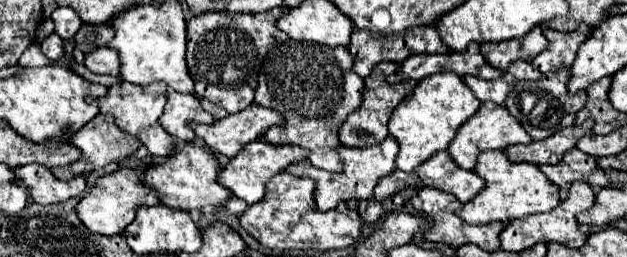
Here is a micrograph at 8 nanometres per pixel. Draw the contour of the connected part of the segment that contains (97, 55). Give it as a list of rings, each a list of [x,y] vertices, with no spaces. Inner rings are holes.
[[[98,47],[98,49],[92,51],[90,55],[86,55],[84,65],[86,65],[92,73],[102,73],[102,75],[112,75],[112,77],[118,77],[118,75],[120,75],[118,51],[110,49],[110,47]]]

